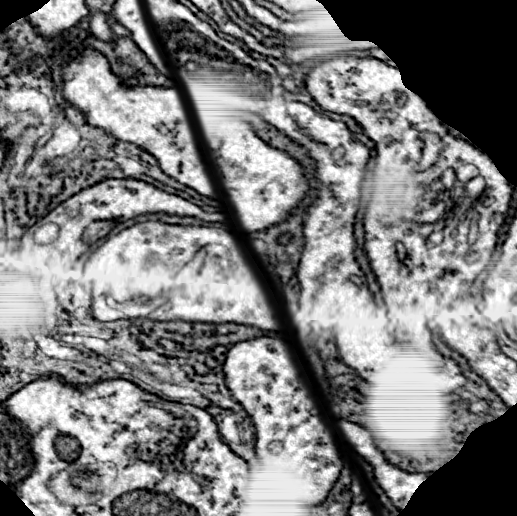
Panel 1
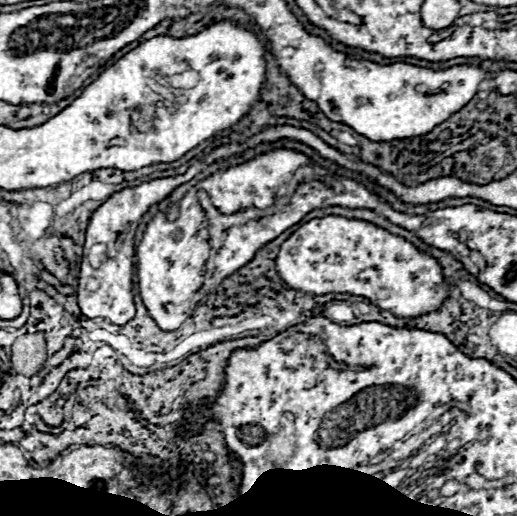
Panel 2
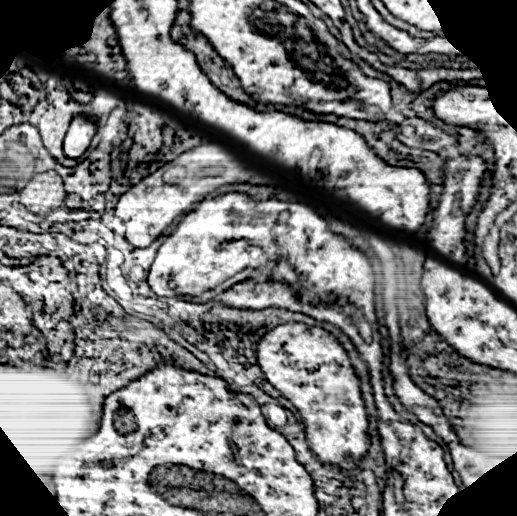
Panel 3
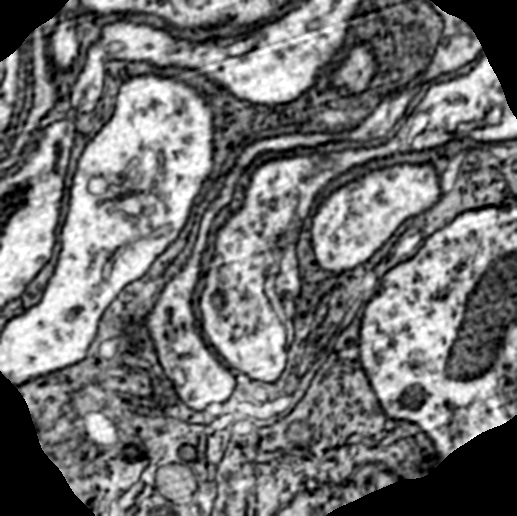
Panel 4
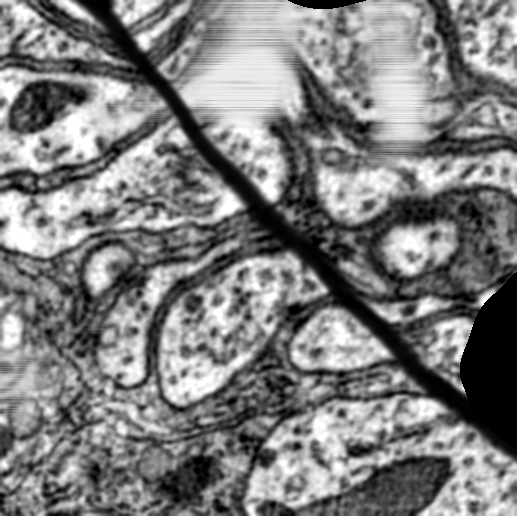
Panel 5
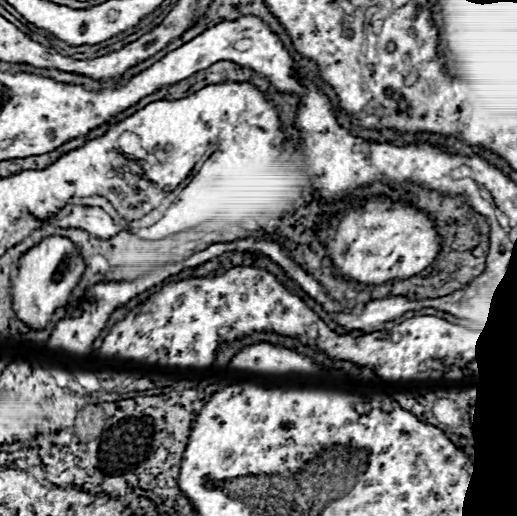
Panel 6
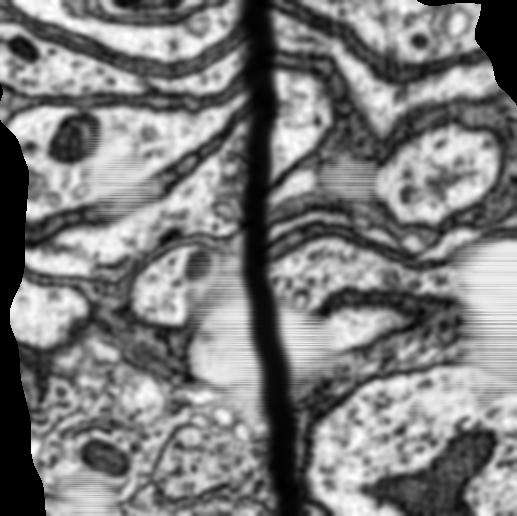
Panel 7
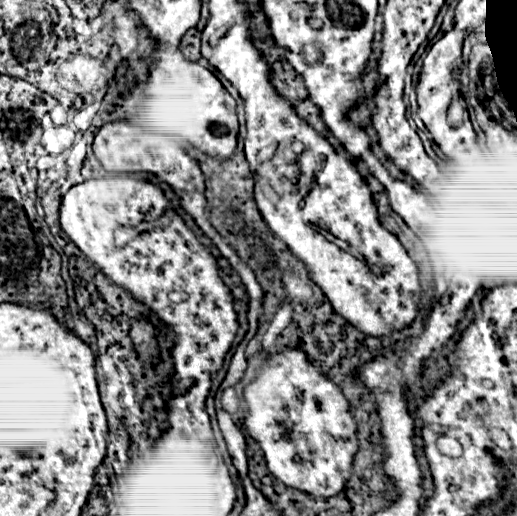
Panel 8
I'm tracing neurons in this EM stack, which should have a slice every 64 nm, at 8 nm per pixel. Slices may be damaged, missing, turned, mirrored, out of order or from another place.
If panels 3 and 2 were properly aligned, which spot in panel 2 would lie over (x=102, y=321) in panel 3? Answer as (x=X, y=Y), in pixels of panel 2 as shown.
(x=165, y=393)

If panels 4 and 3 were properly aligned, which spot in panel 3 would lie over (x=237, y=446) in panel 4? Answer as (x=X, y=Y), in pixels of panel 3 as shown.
(x=80, y=250)

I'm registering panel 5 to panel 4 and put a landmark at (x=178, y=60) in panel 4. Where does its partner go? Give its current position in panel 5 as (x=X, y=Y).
(x=289, y=128)

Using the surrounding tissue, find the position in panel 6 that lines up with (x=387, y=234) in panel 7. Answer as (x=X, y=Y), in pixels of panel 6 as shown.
(x=318, y=290)

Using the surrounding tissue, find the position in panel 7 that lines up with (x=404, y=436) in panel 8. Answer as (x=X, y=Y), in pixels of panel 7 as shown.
(x=446, y=69)

